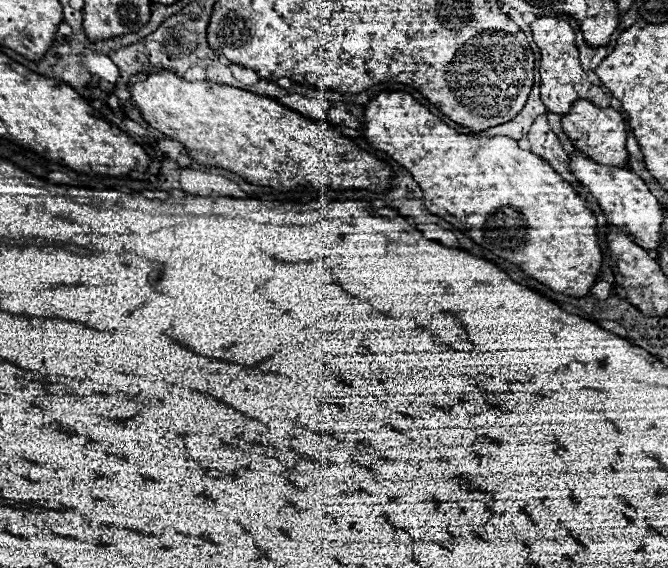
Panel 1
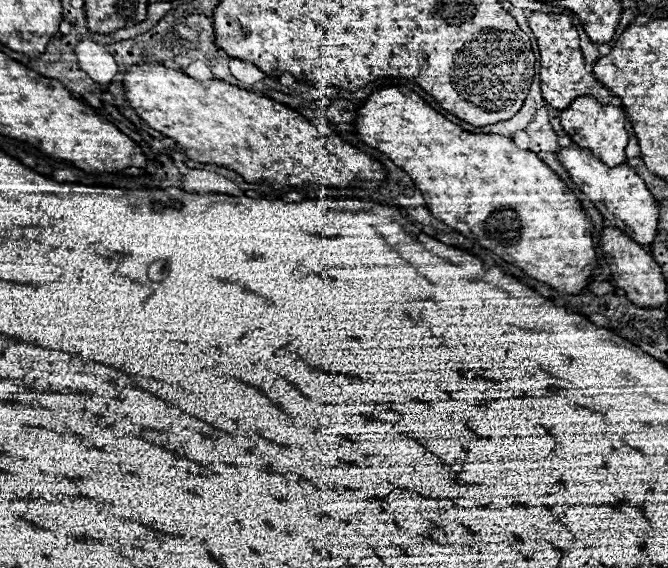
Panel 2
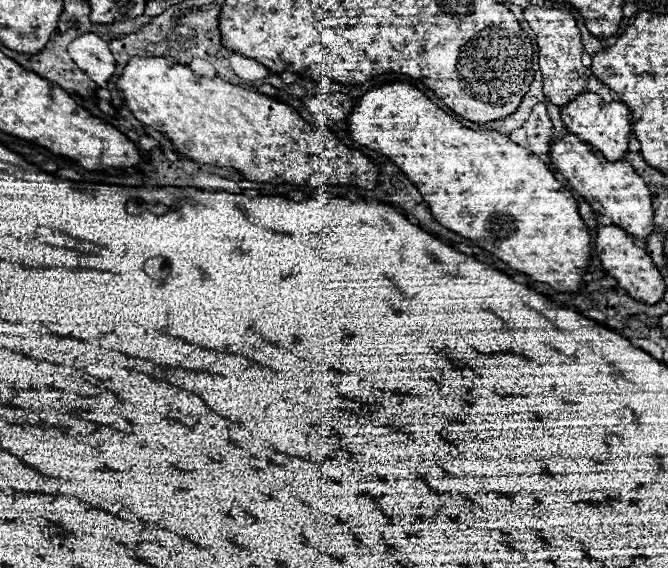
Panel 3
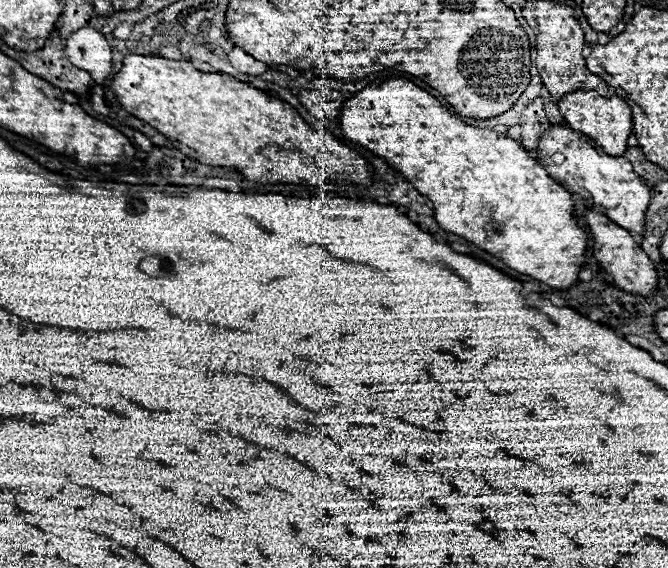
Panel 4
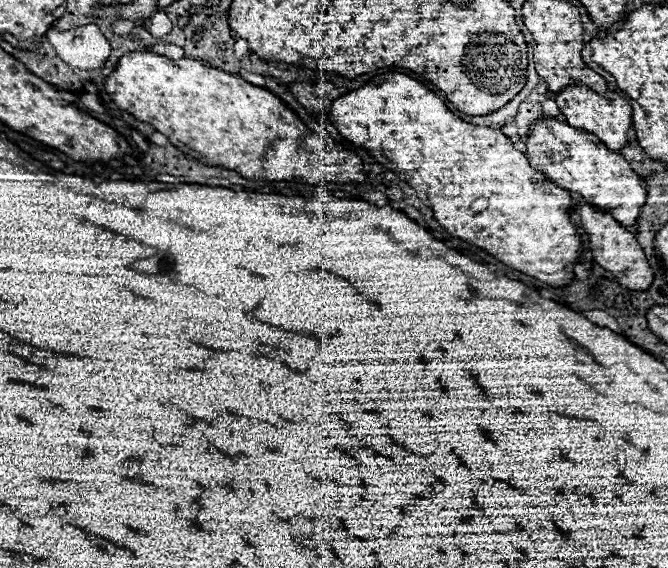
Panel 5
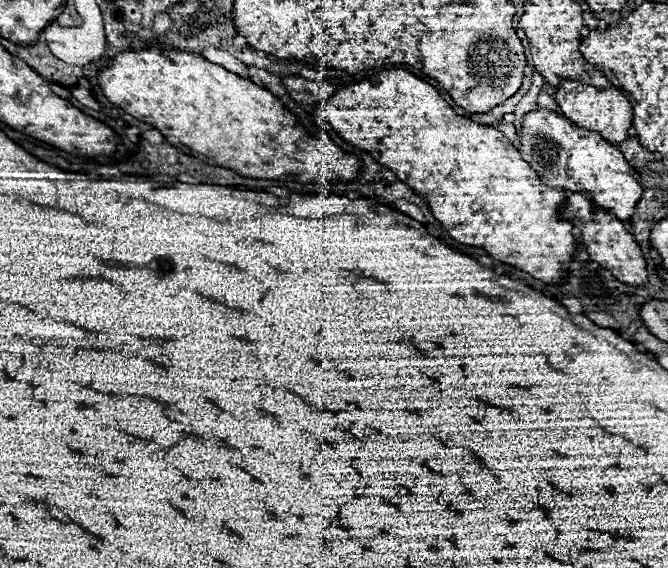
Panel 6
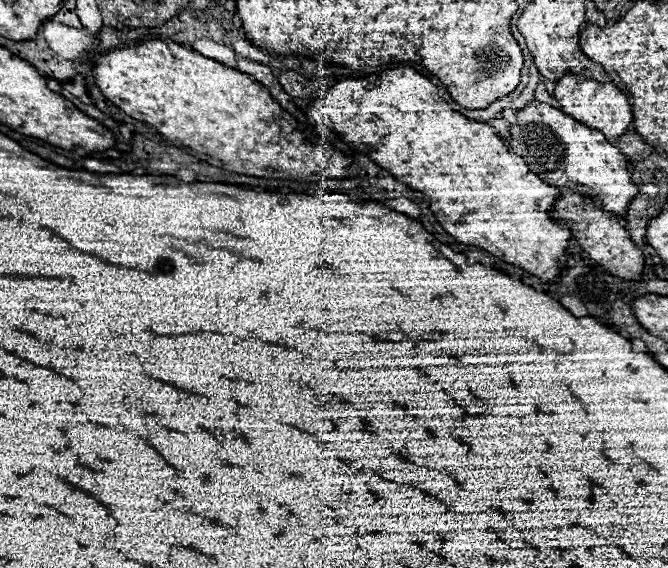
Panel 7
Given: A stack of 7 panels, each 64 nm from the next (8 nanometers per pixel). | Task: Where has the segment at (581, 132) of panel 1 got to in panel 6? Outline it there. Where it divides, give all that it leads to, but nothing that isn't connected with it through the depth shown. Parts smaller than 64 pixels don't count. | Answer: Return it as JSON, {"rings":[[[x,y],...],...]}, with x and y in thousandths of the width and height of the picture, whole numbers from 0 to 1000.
{"rings":[[[847,141],[847,144],[841,144],[832,155],[832,169],[829,173],[832,173],[841,201],[847,208],[853,208],[862,222],[898,232],[901,243],[907,250],[919,254],[919,257],[937,246],[940,225],[946,218],[946,183],[940,180],[940,173],[922,151],[895,158],[892,151],[874,148],[868,141]]]}

